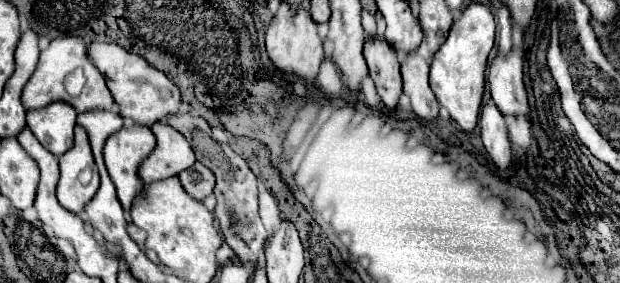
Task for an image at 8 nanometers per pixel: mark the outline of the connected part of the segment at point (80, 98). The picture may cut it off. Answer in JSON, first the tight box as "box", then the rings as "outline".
{"box":[22,35,116,113],"outline":[[[62,35],[50,41],[50,45],[40,53],[38,69],[22,91],[22,103],[26,109],[38,109],[58,99],[72,103],[78,113],[90,109],[116,109],[116,103],[106,87],[106,79],[88,55],[88,43],[76,35]]]}

